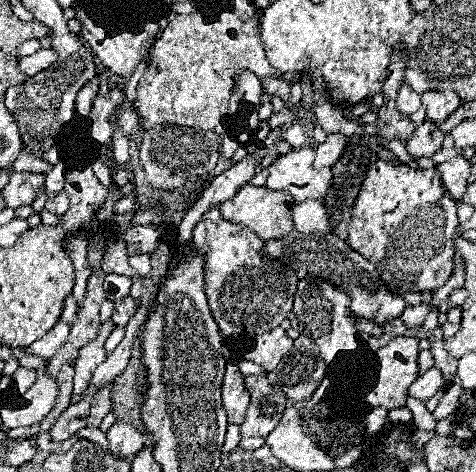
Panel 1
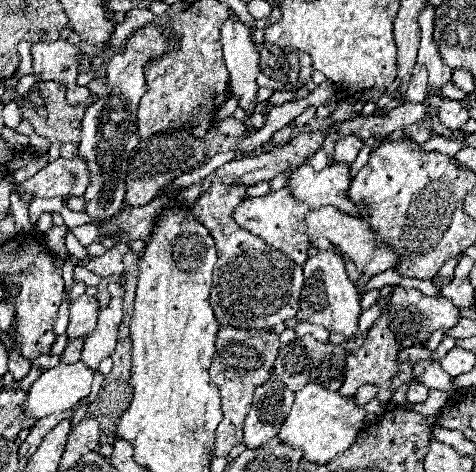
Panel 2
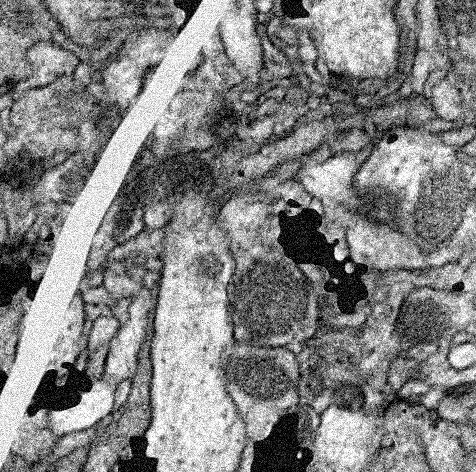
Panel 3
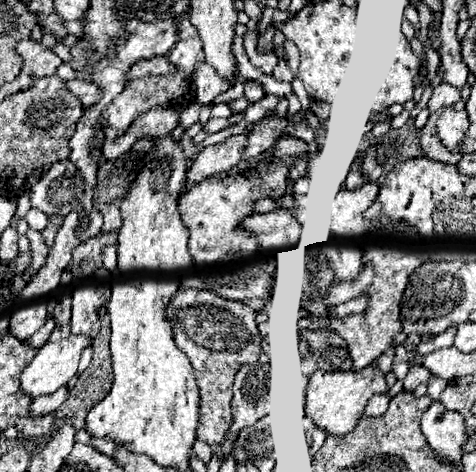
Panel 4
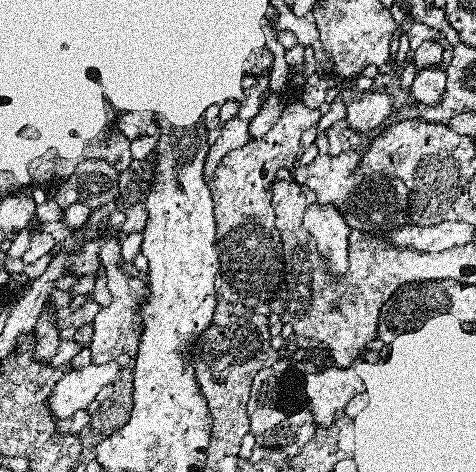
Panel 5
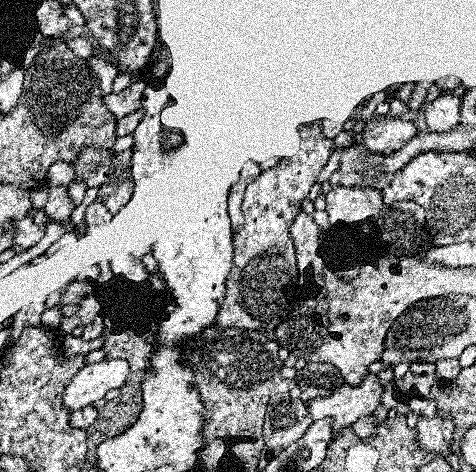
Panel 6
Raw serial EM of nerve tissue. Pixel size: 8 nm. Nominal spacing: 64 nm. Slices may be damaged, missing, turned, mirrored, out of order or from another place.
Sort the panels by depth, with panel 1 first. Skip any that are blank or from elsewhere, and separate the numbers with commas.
1, 2, 3, 4, 5, 6

